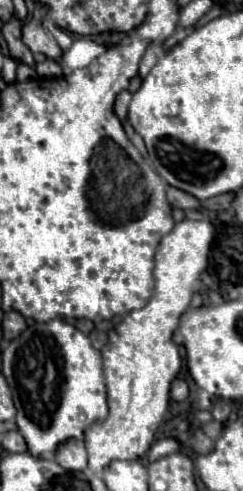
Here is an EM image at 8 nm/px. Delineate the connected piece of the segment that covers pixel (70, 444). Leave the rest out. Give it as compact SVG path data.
M65 441L65 445L57 447L57 453L53 457L65 469L73 469L73 471L87 469L87 451L83 441Z

